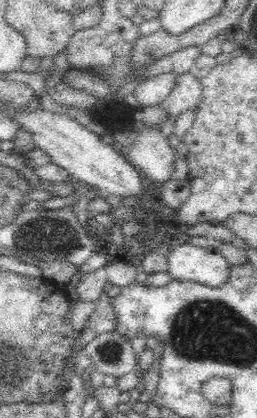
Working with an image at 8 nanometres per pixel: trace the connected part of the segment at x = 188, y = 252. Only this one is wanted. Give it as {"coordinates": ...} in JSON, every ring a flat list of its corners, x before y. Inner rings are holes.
{"coordinates":[[186,241,178,246,168,244,168,248,167,272,174,280,217,287,229,279,231,266,214,245,199,248]]}

